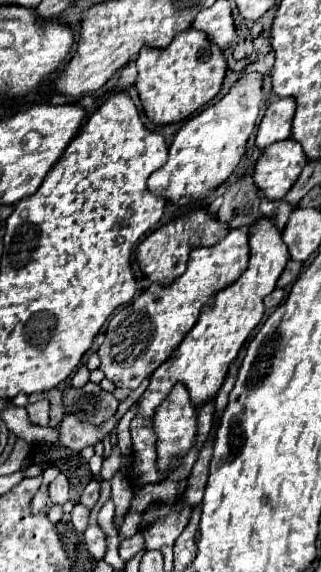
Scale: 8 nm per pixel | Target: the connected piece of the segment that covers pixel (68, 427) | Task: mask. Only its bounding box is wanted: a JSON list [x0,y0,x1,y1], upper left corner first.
[60,414,116,452]

